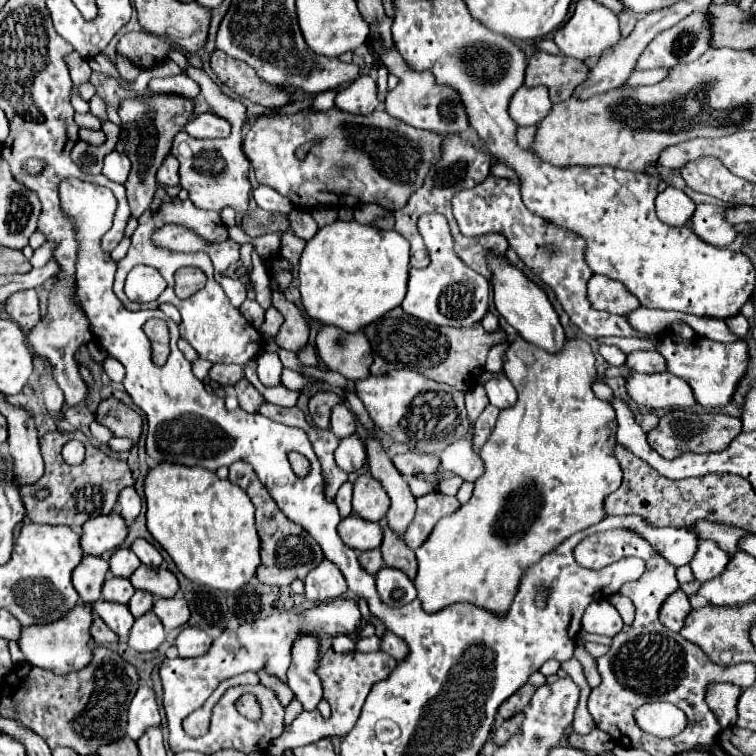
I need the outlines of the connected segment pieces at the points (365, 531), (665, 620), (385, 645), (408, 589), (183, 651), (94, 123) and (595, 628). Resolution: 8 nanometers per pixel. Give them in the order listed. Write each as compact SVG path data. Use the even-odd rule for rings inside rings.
M349 515L349 517L341 519L337 531L341 535L341 541L355 551L377 549L383 539L383 531L381 531L379 523L363 521L357 515Z
M677 589L669 599L665 599L665 603L661 605L661 611L659 611L659 619L661 623L671 629L671 631L679 631L683 627L683 619L685 615L691 611L691 605L689 605L689 599L687 595Z
M387 631L381 641L383 641L383 643L381 643L381 649L383 649L385 653L389 653L395 661L401 661L401 659L405 659L405 655L409 655L407 643L405 643L401 637L393 635L391 631Z
M381 567L375 575L377 593L383 603L391 607L401 607L405 603L411 603L417 597L417 591L409 577L393 567Z
M185 627L175 639L181 657L199 657L211 647L211 637L207 637L201 629Z
M91 112L85 114L74 114L74 120L79 127L89 128L93 130L101 129L101 121L95 117Z
M593 601L583 615L583 629L587 633L597 633L597 635L607 635L615 637L623 627L621 615L617 609L607 603L607 601Z

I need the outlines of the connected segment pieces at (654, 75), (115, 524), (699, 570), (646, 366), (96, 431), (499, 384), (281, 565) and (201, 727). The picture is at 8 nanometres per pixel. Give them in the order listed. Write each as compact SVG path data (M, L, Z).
M657 69L657 71L637 71L633 73L621 87L639 87L639 85L651 85L661 81L663 77L667 77L665 69Z
M117 513L99 515L83 525L81 549L85 555L103 555L105 551L117 549L127 537L125 519Z
M699 541L699 547L697 547L697 553L695 557L691 559L691 569L693 569L693 575L697 581L705 583L713 577L717 577L725 565L729 563L729 555L725 551L721 551L717 547L717 543L713 541Z
M633 351L627 355L625 367L637 373L659 373L665 371L665 359L657 351Z
M93 421L93 423L91 423L91 435L97 439L97 443L103 443L103 445L107 445L107 443L115 437L107 427L99 425L97 421Z
M505 375L489 379L485 383L485 391L487 391L489 403L495 405L495 407L499 407L499 409L513 407L515 401L517 401L517 391L515 391L513 383Z
M237 461L229 467L229 481L237 483L253 501L255 505L255 519L257 519L257 531L259 531L259 539L261 539L261 565L255 571L255 577L259 579L259 583L263 585L275 585L275 587L287 587L293 579L305 579L305 575L323 559L323 553L319 549L319 545L309 537L309 533L289 521L283 511L277 507L277 503L271 499L271 495L267 493L265 485L257 479L253 467L249 467L249 463L245 461Z
M223 681L223 683L213 691L213 695L203 703L203 707L195 709L195 711L183 721L183 729L185 729L187 735L191 735L191 737L201 737L201 735L205 735L205 733L209 731L211 709L213 709L213 705L217 703L217 699L221 697L221 693L223 693L227 687L229 687L229 683Z

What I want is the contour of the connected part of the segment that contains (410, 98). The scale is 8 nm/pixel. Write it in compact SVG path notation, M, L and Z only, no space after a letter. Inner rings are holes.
M391 46L380 57L380 60L387 65L389 73L399 77L399 85L393 91L389 91L385 99L389 115L393 115L395 119L401 119L403 123L415 129L427 129L427 131L441 133L441 135L443 133L463 133L469 129L463 105L451 87L437 85L429 71L415 72L408 69L395 46Z

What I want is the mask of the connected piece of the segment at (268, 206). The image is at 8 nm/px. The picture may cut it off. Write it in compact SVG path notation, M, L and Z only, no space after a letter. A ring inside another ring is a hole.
M257 185L253 189L253 197L257 201L257 205L265 211L283 211L283 213L289 213L293 209L293 205L289 203L287 197L279 195L275 189L267 187L267 185Z

